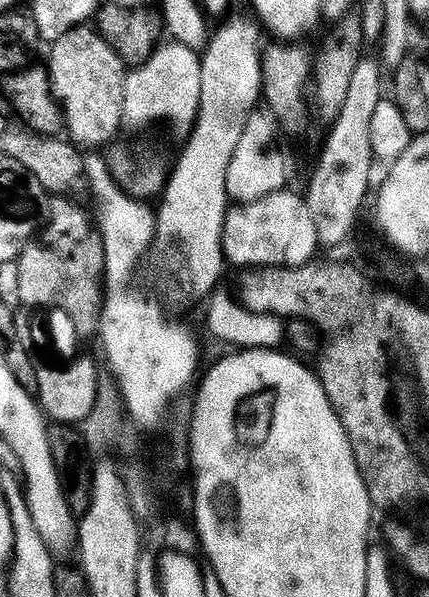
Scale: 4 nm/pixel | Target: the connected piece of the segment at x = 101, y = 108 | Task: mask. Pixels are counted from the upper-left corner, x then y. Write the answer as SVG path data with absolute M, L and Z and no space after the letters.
M88 23L70 27L70 31L58 35L58 39L51 42L49 49L52 50L48 53L46 64L50 75L50 87L60 105L60 110L64 112L63 128L66 133L68 131L67 136L70 138L71 144L81 150L92 149L95 145L102 144L107 137L114 136L116 128L122 125L126 62L104 42L96 28Z

